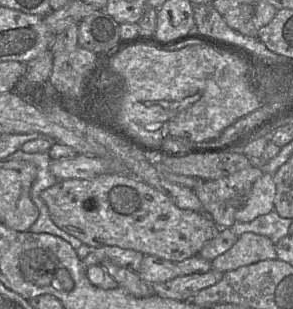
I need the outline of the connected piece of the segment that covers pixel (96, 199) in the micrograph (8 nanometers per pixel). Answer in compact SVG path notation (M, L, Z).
M130 174L59 180L40 196L56 226L93 248L117 246L178 263L198 255L220 232L206 213L177 207L166 195Z

